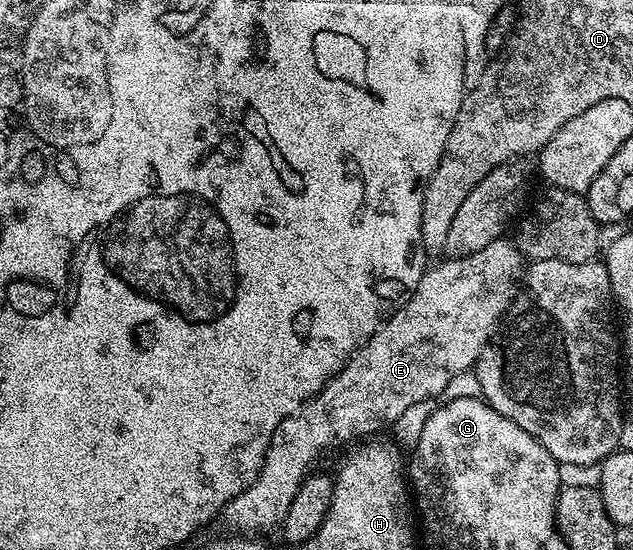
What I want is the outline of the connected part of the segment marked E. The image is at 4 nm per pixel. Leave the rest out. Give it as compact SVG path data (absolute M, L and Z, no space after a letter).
M503 237L492 241L492 245L484 245L484 249L480 249L471 255L460 255L457 257L443 258L443 263L438 263L434 268L427 270L423 274L420 285L412 293L412 297L403 307L397 308L394 314L378 328L370 334L370 338L357 347L356 350L350 355L349 361L340 368L339 371L332 378L326 382L321 391L312 399L307 399L303 403L302 408L295 414L289 415L284 421L280 421L280 425L276 429L276 433L270 442L270 448L266 451L266 456L262 462L260 473L256 477L256 481L252 481L252 485L248 485L248 489L244 489L240 494L235 497L232 502L228 504L224 512L224 520L231 528L229 529L234 533L262 533L258 531L270 531L277 528L284 521L284 517L288 513L288 505L292 505L292 497L296 497L296 493L300 489L300 485L306 480L307 475L311 474L314 462L325 453L329 447L334 447L337 443L348 443L352 439L361 440L363 437L374 437L377 431L382 431L389 428L396 422L401 414L405 412L411 405L416 405L419 401L426 401L441 396L442 391L448 385L448 381L452 381L452 377L456 377L460 373L471 370L474 362L480 357L480 353L484 349L484 345L490 341L494 336L495 331L498 330L500 324L503 322L504 316L510 310L510 304L515 302L516 295L514 295L514 286L519 286L520 276L524 271L524 258L521 252L517 250L514 243L509 238Z

